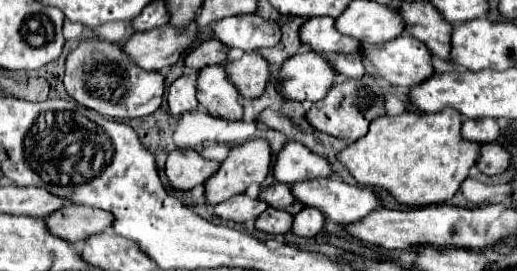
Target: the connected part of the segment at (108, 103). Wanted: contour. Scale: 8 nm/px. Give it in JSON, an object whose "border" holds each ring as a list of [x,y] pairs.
{"border":[[[100,38],[82,40],[66,58],[66,92],[82,106],[116,120],[142,118],[156,112],[162,104],[164,80],[166,76],[162,72],[146,72],[140,66],[134,66],[120,44]]]}

